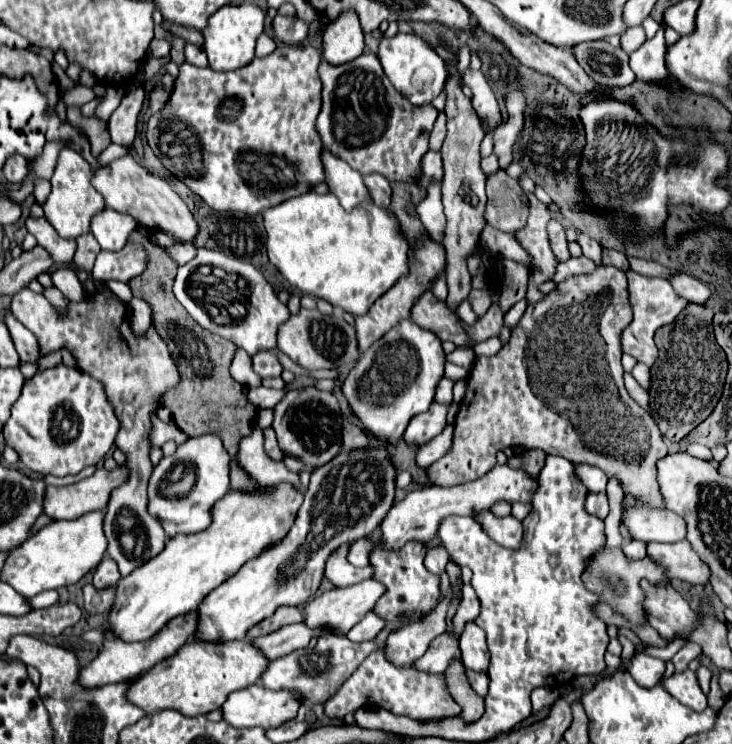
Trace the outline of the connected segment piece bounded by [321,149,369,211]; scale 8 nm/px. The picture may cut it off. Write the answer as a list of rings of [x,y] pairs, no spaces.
[[[331,151],[321,153],[321,163],[325,169],[325,183],[333,195],[337,195],[341,207],[351,211],[361,201],[369,199],[367,187],[363,185],[363,177],[359,171],[353,171],[343,159],[337,159]]]

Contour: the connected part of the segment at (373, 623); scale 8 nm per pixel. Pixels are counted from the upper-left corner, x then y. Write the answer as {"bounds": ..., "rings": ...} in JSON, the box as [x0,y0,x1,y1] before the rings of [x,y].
{"bounds":[349,613,385,641],"rings":[[[369,613],[361,623],[357,623],[357,627],[353,627],[349,631],[349,639],[351,641],[367,641],[367,639],[373,639],[381,629],[385,627],[385,623],[381,621],[381,617],[377,617],[375,613]]]}

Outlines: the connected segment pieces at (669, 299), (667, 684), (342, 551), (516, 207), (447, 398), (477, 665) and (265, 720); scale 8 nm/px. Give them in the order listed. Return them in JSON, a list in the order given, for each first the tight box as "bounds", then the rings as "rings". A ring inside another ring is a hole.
[{"bounds":[621,269,687,367],"rings":[[[633,269],[627,271],[627,281],[629,281],[629,301],[633,307],[633,321],[625,327],[623,335],[621,335],[621,345],[623,345],[623,353],[633,355],[637,361],[647,363],[649,367],[655,365],[659,351],[653,343],[653,335],[659,327],[669,325],[677,319],[677,315],[687,307],[687,299],[679,297],[673,287],[669,285],[667,279],[659,279],[659,277],[647,277],[647,275],[639,275]]]},{"bounds":[663,669,707,713],"rings":[[[687,669],[683,673],[675,673],[667,679],[663,679],[663,687],[685,707],[691,707],[693,711],[701,713],[707,707],[707,697],[703,695],[695,671]]]},{"bounds":[325,543,371,587],"rings":[[[344,543],[335,549],[325,563],[325,579],[329,579],[335,587],[345,587],[345,585],[353,585],[359,583],[363,579],[371,577],[371,569],[357,569],[353,567],[347,560],[347,554],[350,548],[350,543]]]},{"bounds":[485,171,525,231],"rings":[[[497,171],[487,177],[485,219],[499,231],[519,231],[525,227],[523,189],[505,171]]]},{"bounds":[435,379,453,405],"rings":[[[441,379],[439,385],[437,385],[437,393],[435,393],[435,401],[441,403],[441,405],[449,405],[453,401],[453,381],[449,379]]]},{"bounds":[459,623,491,673],"rings":[[[467,623],[459,637],[459,647],[463,655],[463,665],[475,673],[487,673],[491,663],[491,653],[485,643],[485,631],[475,623]]]},{"bounds":[223,685,301,727],"rings":[[[249,685],[233,691],[223,703],[223,719],[233,727],[279,727],[297,713],[301,695],[291,691],[271,691],[261,685]]]}]

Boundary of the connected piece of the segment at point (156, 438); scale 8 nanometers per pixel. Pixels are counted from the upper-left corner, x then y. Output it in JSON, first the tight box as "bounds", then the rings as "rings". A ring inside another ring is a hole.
{"bounds":[151,419,187,447],"rings":[[[155,419],[155,421],[153,421],[151,443],[157,445],[157,447],[161,447],[161,445],[163,445],[165,441],[169,441],[169,439],[175,439],[177,445],[179,445],[179,443],[183,443],[183,441],[187,439],[187,435],[185,435],[179,427],[175,427],[173,423],[163,423],[163,421]]]}

